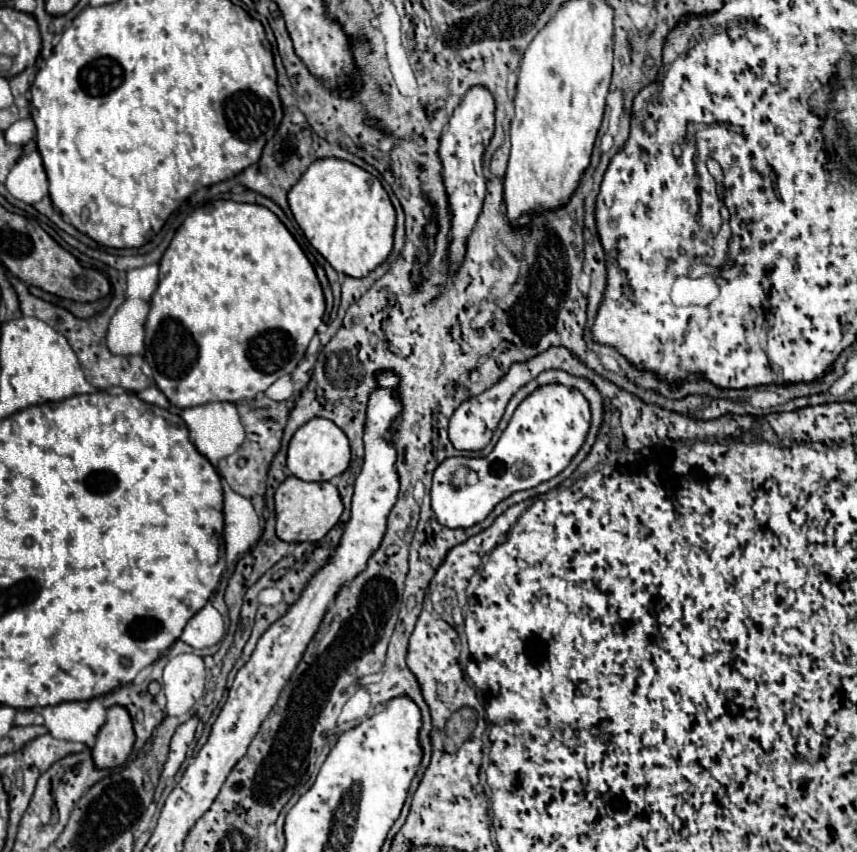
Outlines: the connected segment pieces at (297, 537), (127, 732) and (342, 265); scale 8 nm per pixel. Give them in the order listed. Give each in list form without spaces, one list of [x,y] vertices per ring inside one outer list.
[[[287,477],[275,491],[275,513],[277,513],[277,535],[289,543],[319,541],[331,527],[339,521],[343,513],[343,503],[337,487],[329,481],[301,481],[297,477]]]
[[[123,707],[107,709],[107,723],[99,729],[97,743],[91,749],[97,769],[113,769],[123,765],[133,749],[133,721]]]
[[[333,157],[313,161],[291,187],[289,205],[309,243],[337,273],[367,277],[391,253],[395,209],[389,195],[377,177],[349,161]]]

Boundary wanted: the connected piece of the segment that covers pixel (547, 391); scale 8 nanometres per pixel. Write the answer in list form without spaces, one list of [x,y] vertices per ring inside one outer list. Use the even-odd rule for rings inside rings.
[[[561,383],[537,387],[519,403],[495,449],[485,459],[451,457],[437,467],[431,487],[431,507],[437,521],[453,529],[469,527],[483,521],[511,493],[537,487],[559,475],[585,443],[589,425],[589,401],[579,389]],[[469,473],[475,473],[477,481],[469,481]]]

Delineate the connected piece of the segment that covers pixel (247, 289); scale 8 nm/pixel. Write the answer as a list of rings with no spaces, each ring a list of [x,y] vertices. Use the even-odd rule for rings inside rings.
[[[215,201],[211,209],[197,209],[193,211],[177,229],[175,237],[171,239],[167,251],[159,263],[159,287],[151,297],[151,309],[145,323],[145,361],[151,367],[153,381],[161,389],[161,393],[169,399],[169,403],[177,409],[197,407],[213,401],[229,401],[237,403],[241,399],[253,399],[255,395],[263,393],[271,383],[279,377],[293,373],[297,363],[303,359],[305,349],[315,335],[317,327],[321,325],[325,313],[325,299],[321,291],[321,283],[317,281],[315,269],[301,251],[299,243],[287,231],[287,227],[279,221],[275,213],[271,213],[263,205],[249,205],[249,203],[235,203],[235,201]]]

